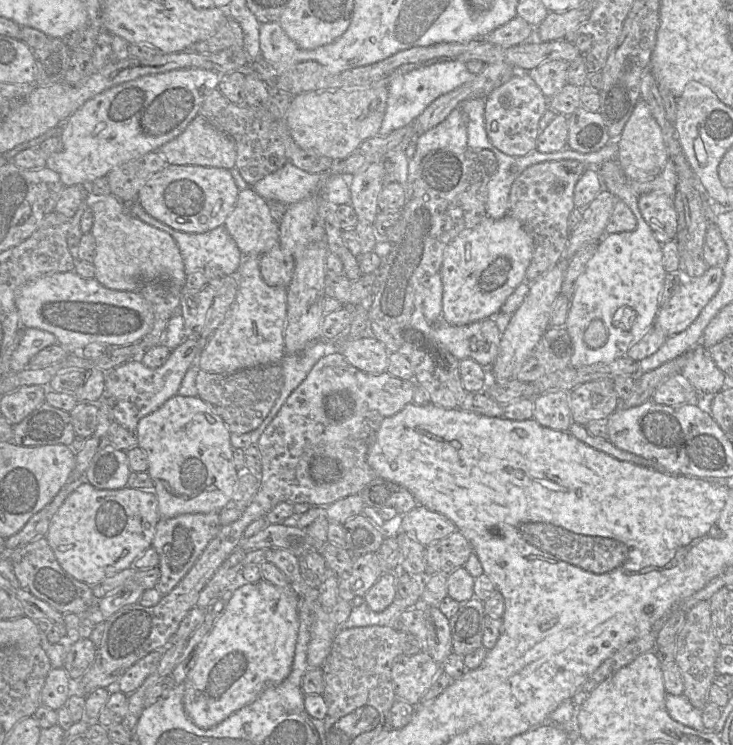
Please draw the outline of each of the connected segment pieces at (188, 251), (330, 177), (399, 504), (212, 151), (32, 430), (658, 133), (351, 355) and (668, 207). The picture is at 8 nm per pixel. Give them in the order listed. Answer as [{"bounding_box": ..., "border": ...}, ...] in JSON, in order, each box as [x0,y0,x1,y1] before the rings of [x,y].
[{"bounding_box":[129,202,242,275],"border":[[[132,202],[129,205],[132,215],[148,223],[149,225],[169,233],[176,241],[181,256],[183,258],[185,273],[191,273],[197,270],[202,270],[208,263],[213,263],[219,267],[225,275],[233,275],[238,269],[241,260],[242,252],[237,246],[235,240],[228,232],[225,225],[220,225],[210,231],[204,233],[190,233],[173,229],[165,223],[159,221],[153,216],[149,215],[137,202]]]},{"bounding_box":[251,162,350,205],"border":[[[287,162],[282,168],[273,172],[251,186],[267,202],[292,204],[311,195],[322,198],[336,205],[350,203],[349,176],[340,173],[309,173]]]},{"bounding_box":[358,477,419,515],"border":[[[381,477],[367,484],[358,495],[365,506],[374,509],[394,508],[400,515],[405,515],[419,505],[406,487]]]},{"bounding_box":[158,114,236,170],"border":[[[198,114],[176,138],[165,143],[158,151],[170,165],[198,165],[231,170],[236,162],[236,144],[234,139],[210,124]]]},{"bounding_box":[12,402,75,447],"border":[[[44,402],[19,424],[13,425],[12,443],[29,447],[70,446],[75,436],[70,414]]]},{"bounding_box":[618,99,668,180],"border":[[[640,99],[626,122],[618,140],[618,164],[631,180],[650,180],[658,175],[668,162],[668,149],[663,140],[662,130],[653,117],[646,102]]]},{"bounding_box":[336,336,390,373],"border":[[[374,336],[344,340],[336,352],[343,354],[351,365],[367,373],[385,372],[390,353]]]},{"bounding_box":[638,191,677,243],"border":[[[657,191],[642,194],[638,197],[638,207],[659,243],[675,239],[677,212],[672,197]]]}]

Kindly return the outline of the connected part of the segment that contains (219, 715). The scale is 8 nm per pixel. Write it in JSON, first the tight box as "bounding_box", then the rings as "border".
{"bounding_box":[184,579,299,729],"border":[[[263,579],[243,584],[231,594],[184,682],[184,708],[195,725],[203,729],[218,725],[289,676],[299,631],[298,601],[292,588],[281,588]]]}

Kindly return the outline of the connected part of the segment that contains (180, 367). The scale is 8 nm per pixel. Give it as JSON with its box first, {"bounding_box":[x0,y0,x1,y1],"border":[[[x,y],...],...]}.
{"bounding_box":[104,339,199,432],"border":[[[185,339],[175,349],[170,351],[166,362],[157,368],[146,367],[139,359],[130,359],[104,372],[105,396],[114,400],[113,419],[131,432],[136,432],[139,420],[158,409],[172,396],[178,394],[178,389],[186,371],[197,363],[199,348],[197,339]]]}

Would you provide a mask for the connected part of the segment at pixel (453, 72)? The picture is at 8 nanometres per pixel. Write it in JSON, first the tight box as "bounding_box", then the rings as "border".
{"bounding_box":[378,60,474,136],"border":[[[442,60],[396,77],[387,87],[387,106],[378,135],[385,136],[394,130],[410,125],[433,101],[471,81],[474,76],[468,71],[466,63],[458,60]]]}

